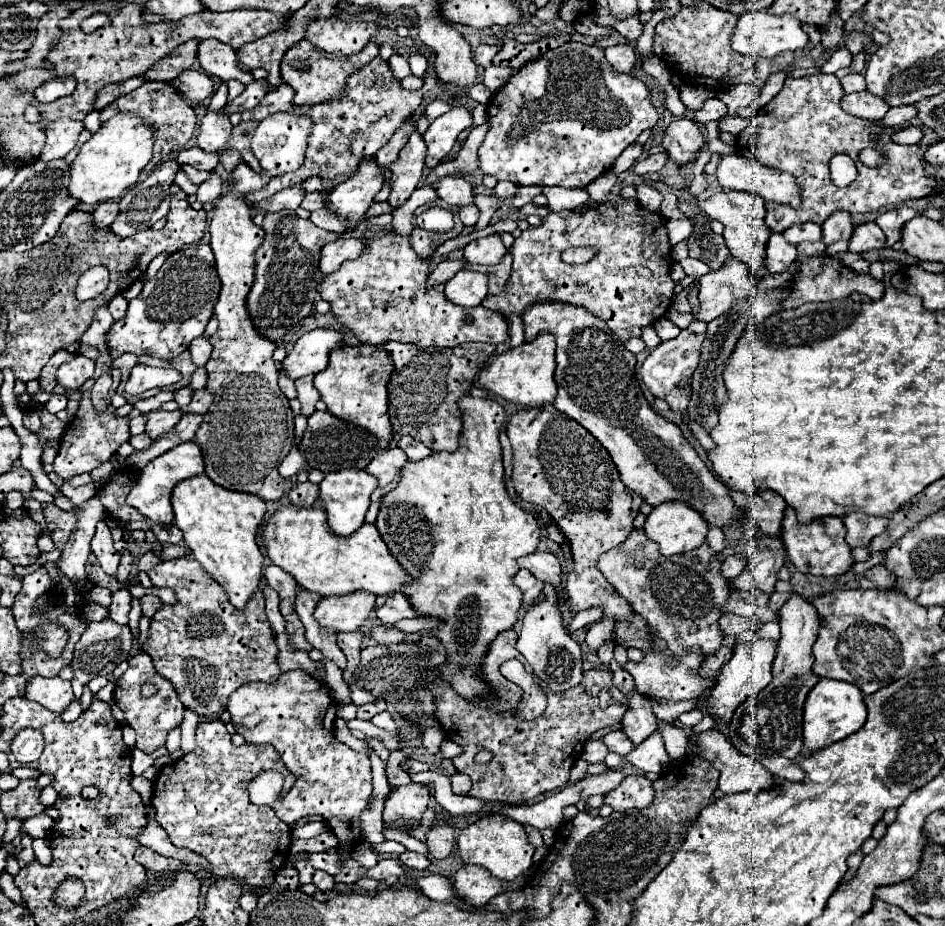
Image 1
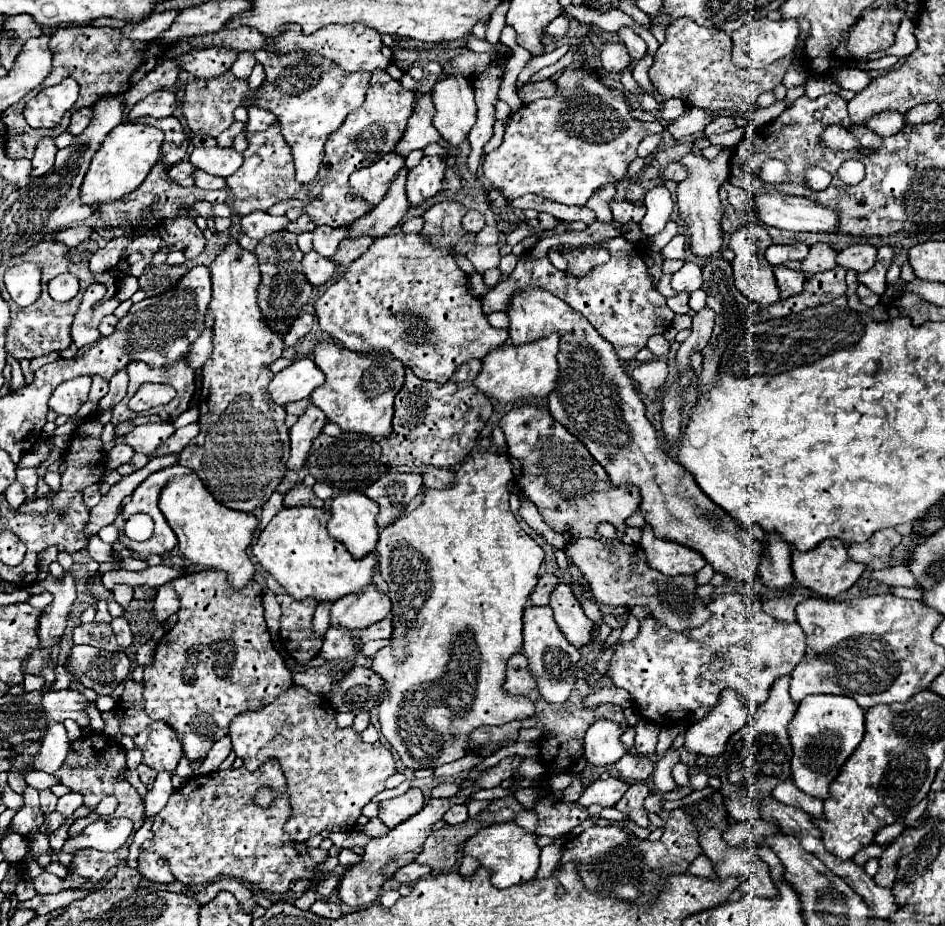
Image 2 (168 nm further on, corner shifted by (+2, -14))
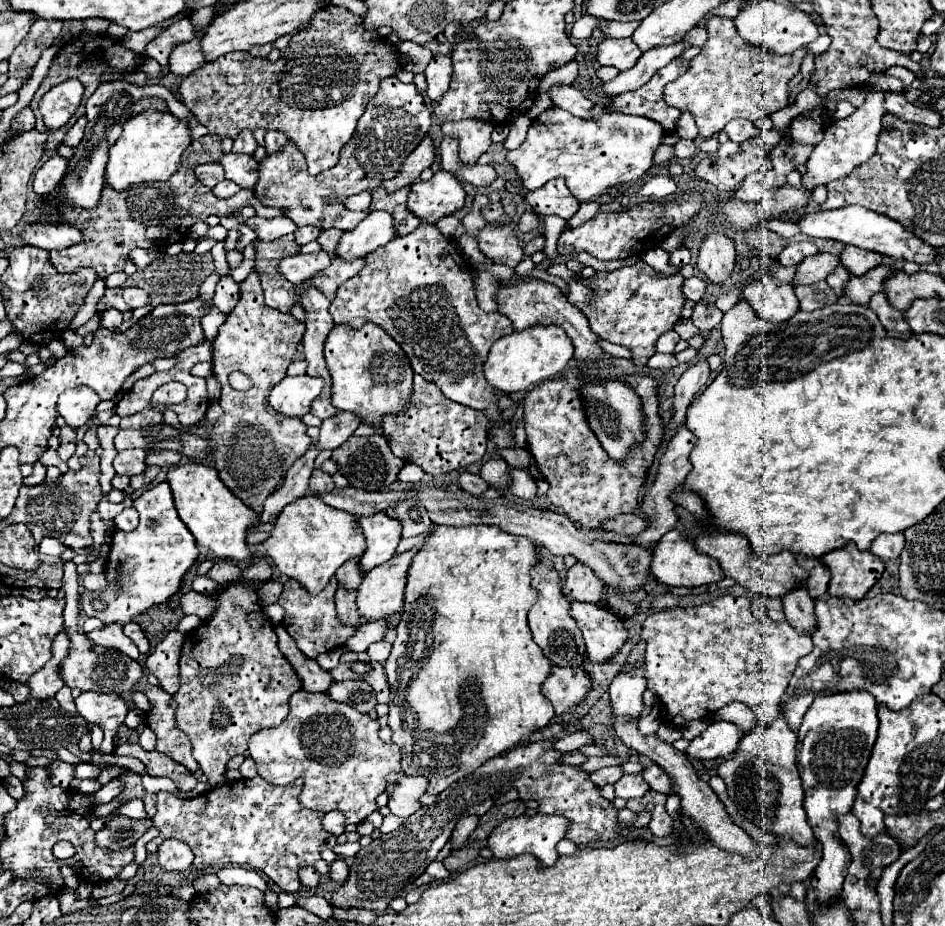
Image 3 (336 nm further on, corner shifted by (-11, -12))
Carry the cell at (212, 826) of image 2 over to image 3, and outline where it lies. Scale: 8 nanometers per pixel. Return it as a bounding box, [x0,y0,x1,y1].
[146,775,336,893]

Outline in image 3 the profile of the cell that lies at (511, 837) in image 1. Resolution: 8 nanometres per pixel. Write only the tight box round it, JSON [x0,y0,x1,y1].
[488,815,568,867]

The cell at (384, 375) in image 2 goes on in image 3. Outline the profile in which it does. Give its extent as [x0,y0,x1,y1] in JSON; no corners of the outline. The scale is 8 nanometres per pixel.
[324,323,412,429]

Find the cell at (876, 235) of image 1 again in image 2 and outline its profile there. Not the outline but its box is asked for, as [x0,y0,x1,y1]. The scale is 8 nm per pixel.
[837,245,877,273]

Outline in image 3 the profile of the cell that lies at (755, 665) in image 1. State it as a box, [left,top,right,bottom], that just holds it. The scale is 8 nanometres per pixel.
[686,721,744,759]

